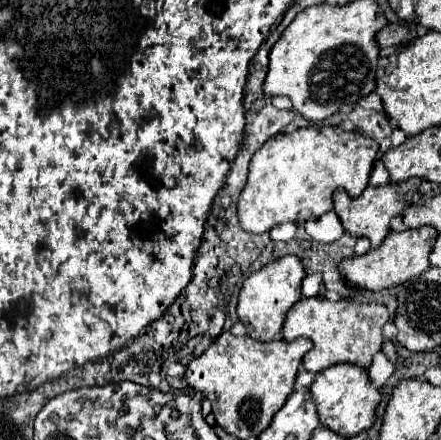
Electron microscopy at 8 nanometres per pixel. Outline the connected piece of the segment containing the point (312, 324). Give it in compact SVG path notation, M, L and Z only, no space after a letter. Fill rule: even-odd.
M311 297L297 301L285 317L283 339L293 341L305 337L313 341L313 349L305 355L303 367L309 373L319 373L337 363L351 363L357 367L369 367L373 353L381 349L381 329L389 321L389 313L381 303L359 303L359 301L327 301L325 297Z

